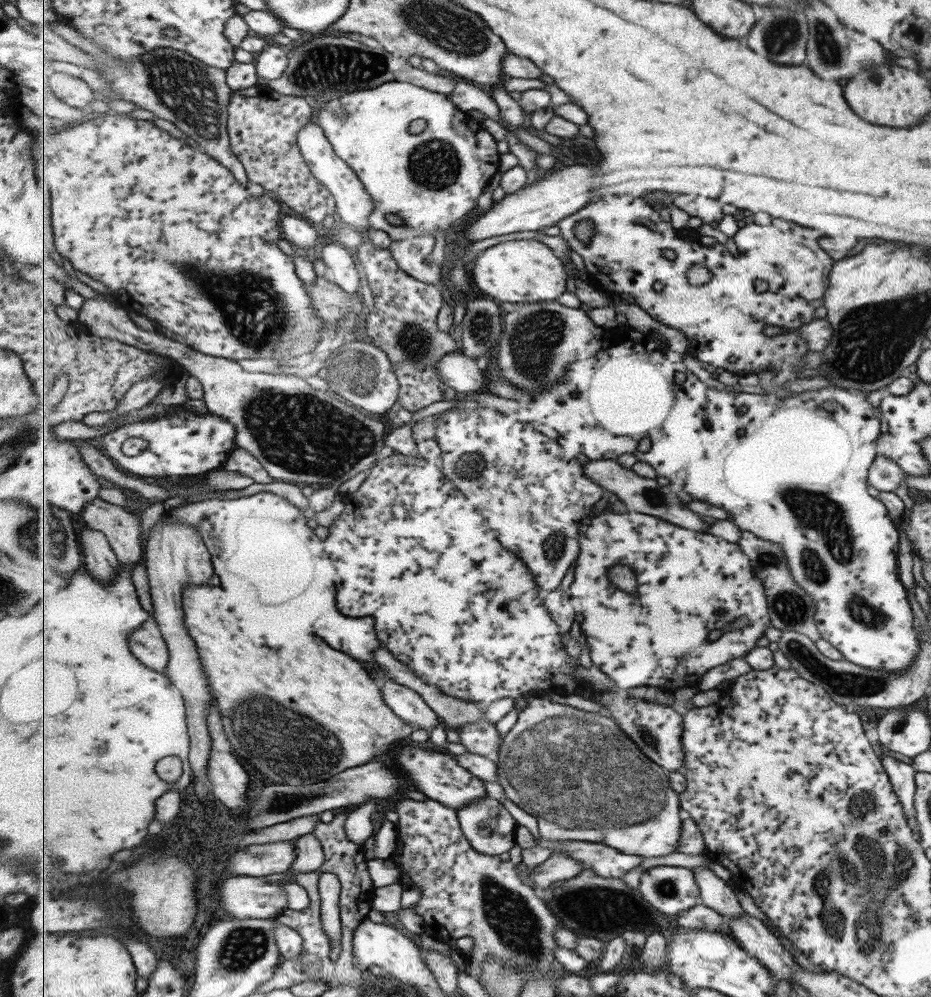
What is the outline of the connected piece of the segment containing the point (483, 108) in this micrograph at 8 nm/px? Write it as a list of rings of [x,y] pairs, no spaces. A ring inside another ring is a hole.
[[[467,80],[460,82],[452,94],[451,99],[467,113],[470,110],[478,110],[486,117],[503,122],[502,107],[493,95],[484,92],[484,88],[476,86],[476,83]]]

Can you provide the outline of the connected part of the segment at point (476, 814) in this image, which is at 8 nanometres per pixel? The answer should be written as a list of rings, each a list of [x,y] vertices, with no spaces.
[[[484,797],[458,811],[466,836],[486,856],[510,852],[516,843],[518,820],[502,801]]]

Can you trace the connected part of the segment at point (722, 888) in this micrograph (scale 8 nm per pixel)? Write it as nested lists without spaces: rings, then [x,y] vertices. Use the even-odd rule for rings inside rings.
[[[698,867],[695,870],[698,884],[702,889],[702,902],[715,908],[726,918],[739,919],[748,915],[742,908],[736,892],[709,867]]]

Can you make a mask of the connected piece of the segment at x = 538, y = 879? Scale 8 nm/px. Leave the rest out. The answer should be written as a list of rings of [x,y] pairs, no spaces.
[[[556,851],[553,855],[541,865],[532,868],[526,862],[521,862],[517,868],[533,879],[535,888],[550,888],[552,884],[561,881],[572,880],[579,875],[584,869],[588,868],[582,861],[572,858],[568,853]]]

